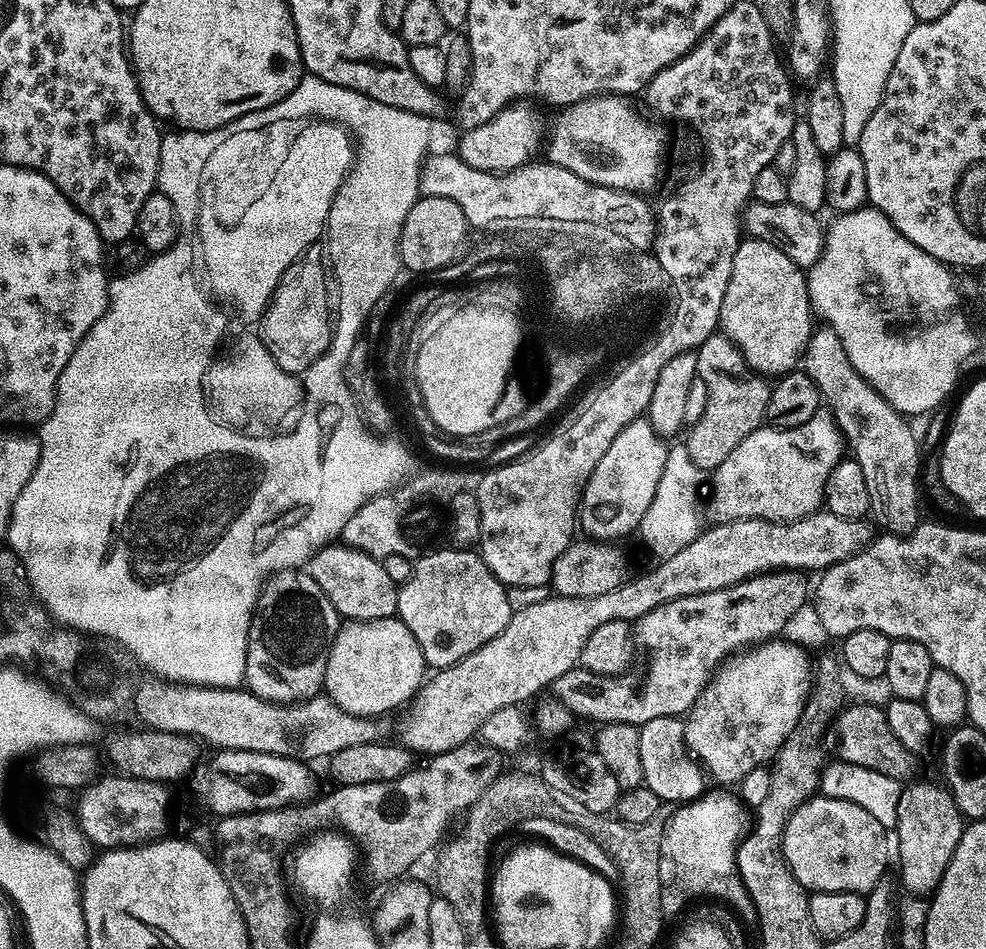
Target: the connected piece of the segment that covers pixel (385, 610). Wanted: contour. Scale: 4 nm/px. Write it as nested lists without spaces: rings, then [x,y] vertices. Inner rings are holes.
[[[333,542],[327,548],[321,548],[306,568],[318,582],[321,593],[327,603],[337,608],[345,621],[381,620],[387,616],[396,616],[398,606],[398,584],[383,568],[375,556],[368,556],[357,548],[349,548],[340,542]]]

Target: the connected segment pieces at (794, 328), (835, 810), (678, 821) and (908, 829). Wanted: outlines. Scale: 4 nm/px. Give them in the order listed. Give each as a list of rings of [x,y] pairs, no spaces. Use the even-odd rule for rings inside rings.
[[[755,238],[741,239],[734,254],[734,266],[730,270],[730,286],[726,286],[726,298],[722,298],[720,328],[739,348],[744,359],[757,372],[768,378],[779,378],[791,372],[801,363],[802,354],[813,339],[812,303],[808,301],[808,277],[805,269],[799,268],[778,246]]]
[[[817,794],[807,800],[786,822],[784,837],[780,839],[780,851],[784,854],[784,862],[801,886],[809,893],[813,892],[858,892],[867,894],[881,883],[884,871],[888,868],[889,833],[870,814],[854,802],[846,802],[838,798],[830,798]]]
[[[708,790],[673,812],[676,813],[672,817],[667,817],[661,840],[664,868],[668,868],[668,864],[676,868],[676,876],[672,876],[668,884],[680,884],[684,892],[700,892],[700,888],[720,892],[716,900],[727,905],[745,925],[759,925],[760,915],[736,870],[736,851],[750,831],[750,812],[744,801],[736,794],[724,797]]]
[[[919,780],[912,782],[917,784],[909,783],[901,791],[900,817],[896,820],[894,840],[900,843],[900,880],[904,883],[903,891],[928,898],[942,882],[946,866],[950,866],[950,858],[962,838],[966,820],[961,816],[952,793],[943,783],[931,784],[928,780]]]

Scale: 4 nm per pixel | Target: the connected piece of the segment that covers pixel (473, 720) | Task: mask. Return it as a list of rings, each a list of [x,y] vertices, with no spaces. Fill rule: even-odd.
[[[821,510],[804,516],[801,520],[722,520],[713,523],[713,528],[705,527],[700,536],[694,538],[672,557],[659,561],[653,572],[644,572],[641,576],[633,575],[619,584],[614,590],[597,596],[561,596],[549,595],[547,600],[525,604],[513,611],[510,622],[490,642],[478,646],[474,654],[462,658],[449,668],[441,668],[433,678],[425,679],[421,689],[412,697],[403,713],[404,721],[400,724],[399,743],[413,754],[421,752],[424,758],[431,758],[443,752],[452,752],[469,743],[477,731],[483,729],[485,722],[494,714],[494,710],[515,708],[523,705],[523,700],[531,696],[539,697],[540,691],[551,689],[553,682],[562,678],[571,668],[580,664],[580,655],[586,646],[586,638],[598,630],[605,622],[641,620],[650,610],[659,604],[670,602],[674,598],[686,598],[690,594],[704,594],[734,586],[751,576],[761,576],[764,572],[781,570],[799,570],[805,574],[823,573],[825,568],[834,566],[851,556],[857,556],[874,539],[874,531],[867,519],[842,518],[838,514]]]

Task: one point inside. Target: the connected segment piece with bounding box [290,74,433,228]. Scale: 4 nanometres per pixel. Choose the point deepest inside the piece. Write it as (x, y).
(387, 146)

